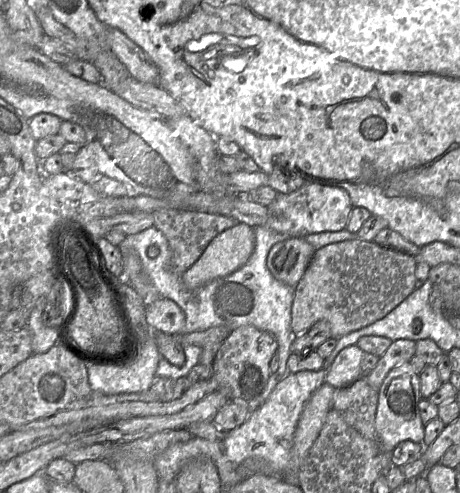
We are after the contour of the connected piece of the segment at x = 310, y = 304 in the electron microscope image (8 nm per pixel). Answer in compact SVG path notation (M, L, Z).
M360 239L330 243L317 249L294 289L291 309L293 333L302 333L319 321L326 321L332 337L339 338L383 318L416 289L417 260L417 257L394 248L382 247L373 241Z

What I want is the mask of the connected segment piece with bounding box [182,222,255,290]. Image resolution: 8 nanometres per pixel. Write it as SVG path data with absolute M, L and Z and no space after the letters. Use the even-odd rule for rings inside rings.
M238 222L216 235L197 261L182 274L184 286L194 290L233 273L246 264L254 247L254 228Z

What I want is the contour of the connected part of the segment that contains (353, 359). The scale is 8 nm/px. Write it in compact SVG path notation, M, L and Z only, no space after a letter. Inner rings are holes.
M355 344L342 349L333 360L325 382L335 389L344 388L361 378L361 359L364 352Z

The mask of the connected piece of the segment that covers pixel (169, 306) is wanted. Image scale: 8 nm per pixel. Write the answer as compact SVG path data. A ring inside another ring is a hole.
M160 298L145 307L146 323L152 330L178 334L185 324L183 310L172 300Z

